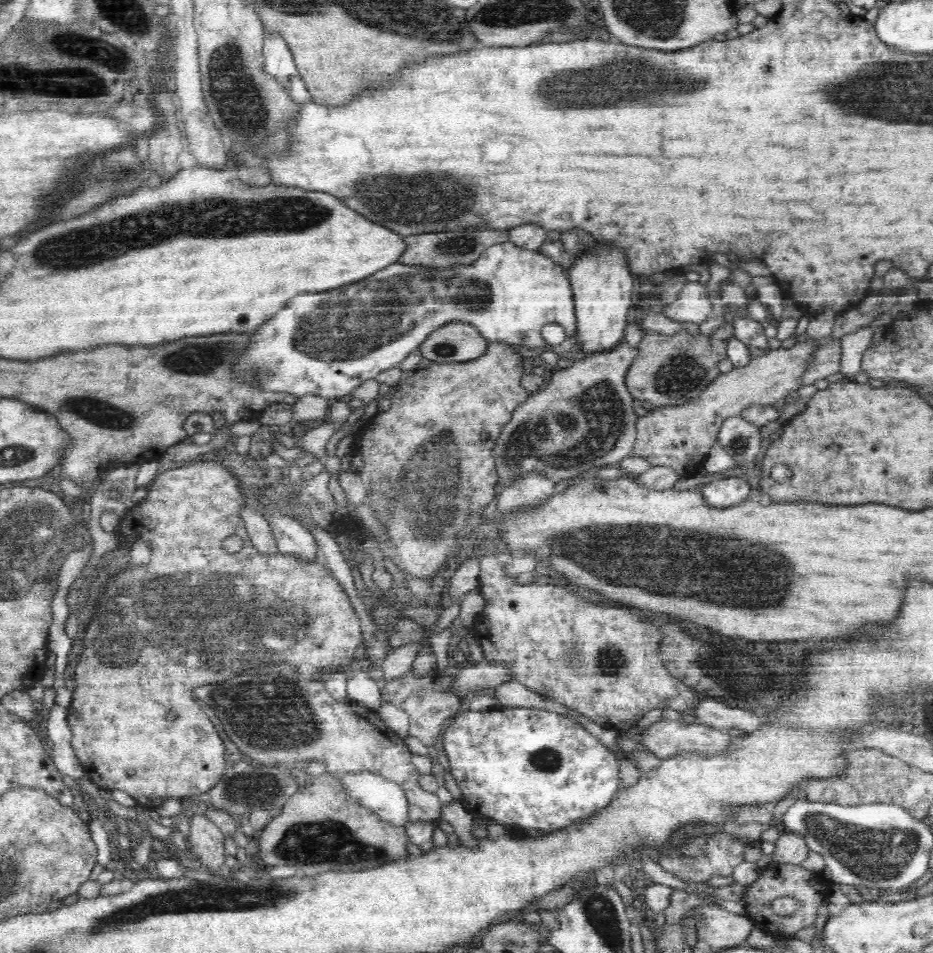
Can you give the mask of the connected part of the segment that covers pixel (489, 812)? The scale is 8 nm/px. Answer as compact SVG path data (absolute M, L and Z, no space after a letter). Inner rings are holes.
M497 707L495 710L488 710L486 712L474 712L468 709L455 716L454 721L444 731L442 739L444 752L448 756L450 763L450 773L462 791L462 801L465 803L466 809L468 809L468 812L473 817L478 817L489 822L512 826L514 828L518 826L523 830L536 828L536 830L543 830L544 832L554 831L590 816L598 809L604 808L612 800L612 796L614 796L616 790L619 790L623 786L619 771L620 758L616 758L616 754L608 752L608 748L604 744L601 744L590 732L586 731L581 724L578 724L574 719L570 719L570 717L560 715L560 713L539 708L518 707Z

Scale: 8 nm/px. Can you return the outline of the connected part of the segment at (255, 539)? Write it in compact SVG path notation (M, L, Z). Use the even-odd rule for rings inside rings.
M246 506L246 510L241 511L242 522L247 528L249 541L260 554L278 554L278 545L272 534L272 527L262 515Z

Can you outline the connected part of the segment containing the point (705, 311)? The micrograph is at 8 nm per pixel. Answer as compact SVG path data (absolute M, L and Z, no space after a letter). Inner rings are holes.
M702 280L688 281L682 287L677 299L659 310L672 320L699 325L710 316L712 303L708 298L706 286L702 285Z

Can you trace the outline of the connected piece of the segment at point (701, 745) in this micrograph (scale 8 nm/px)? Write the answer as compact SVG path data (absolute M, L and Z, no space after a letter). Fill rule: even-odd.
M659 719L643 730L641 736L641 744L659 759L691 752L716 756L730 746L730 739L722 731L696 722L688 724L683 719Z

